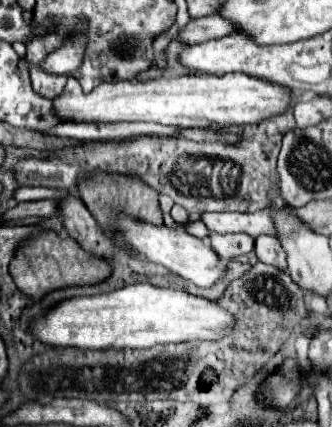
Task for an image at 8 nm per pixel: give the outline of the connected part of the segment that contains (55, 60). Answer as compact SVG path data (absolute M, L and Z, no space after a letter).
M75 36L71 40L67 40L59 50L55 50L53 54L47 56L47 60L43 62L43 70L53 72L53 74L69 74L69 72L73 72L81 64L83 46L85 46L83 36Z

